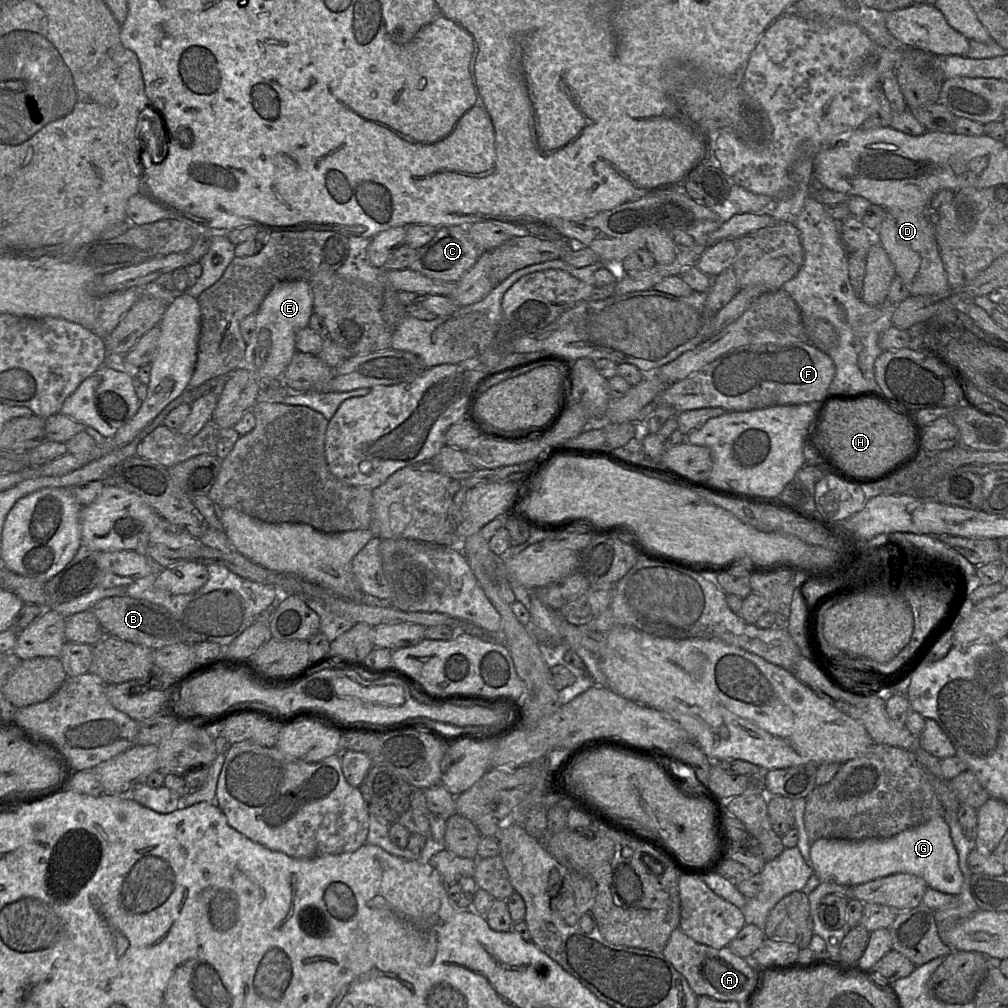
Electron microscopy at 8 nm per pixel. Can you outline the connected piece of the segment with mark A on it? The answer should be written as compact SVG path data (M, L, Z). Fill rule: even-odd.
M680 927L672 931L662 954L685 977L697 996L707 996L718 1001L736 1001L747 1007L761 978L761 969L755 967L749 959L734 953L729 946L715 949L700 944L688 937Z

